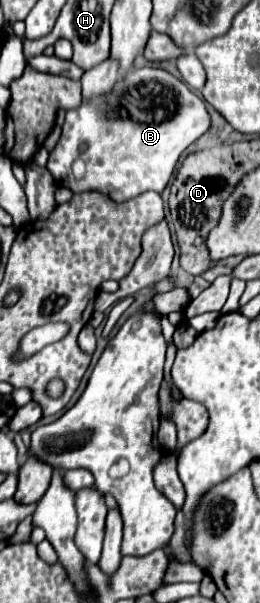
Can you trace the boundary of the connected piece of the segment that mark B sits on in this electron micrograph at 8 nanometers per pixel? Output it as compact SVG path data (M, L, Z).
M160 68L130 70L118 78L108 94L84 100L78 108L66 112L62 136L48 158L48 170L52 172L58 186L64 186L74 194L100 192L120 204L148 190L162 192L174 172L180 154L208 128L210 116L204 102L178 78Z

